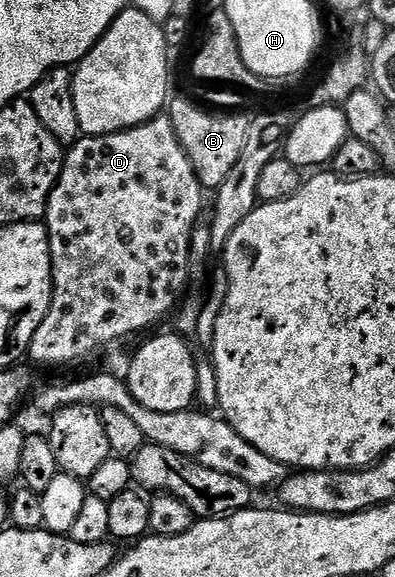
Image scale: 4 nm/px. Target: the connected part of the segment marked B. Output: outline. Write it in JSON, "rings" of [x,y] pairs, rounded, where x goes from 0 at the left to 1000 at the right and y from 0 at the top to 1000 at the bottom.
{"rings":[[[441,166],[423,182],[423,201],[443,220],[443,234],[473,262],[473,276],[484,276],[484,286],[494,289],[494,303],[509,314],[522,329],[547,331],[575,310],[575,303],[592,293],[595,282],[605,282],[605,269],[615,269],[615,248],[625,248],[625,227],[630,225],[633,205],[610,196],[537,196],[509,182],[496,182],[478,168]]]}

